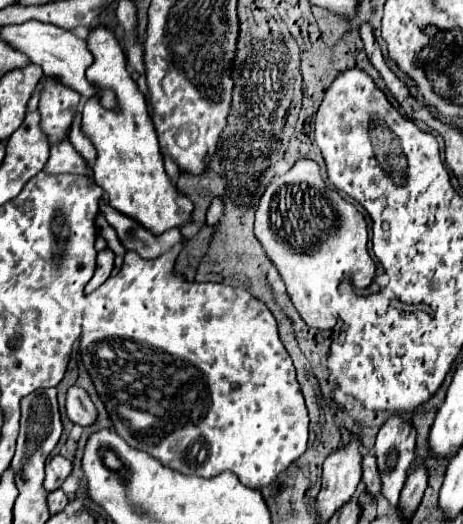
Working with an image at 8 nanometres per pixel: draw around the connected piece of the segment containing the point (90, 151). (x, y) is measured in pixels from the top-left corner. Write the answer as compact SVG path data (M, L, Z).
M78 111L76 119L74 119L74 123L72 123L72 129L70 129L68 139L70 139L70 143L74 145L74 149L88 161L88 165L92 165L94 159L96 159L96 149L92 147L92 143L88 141L88 137L84 137L82 131L80 131L80 111Z

